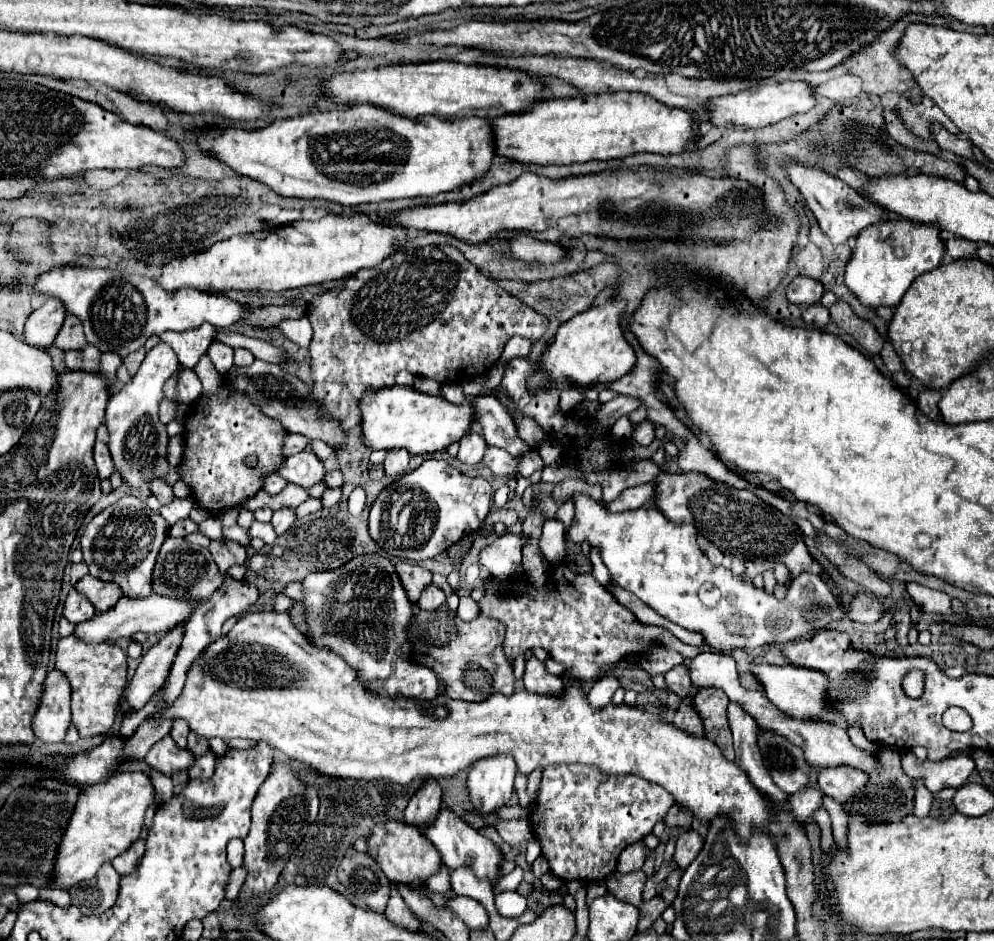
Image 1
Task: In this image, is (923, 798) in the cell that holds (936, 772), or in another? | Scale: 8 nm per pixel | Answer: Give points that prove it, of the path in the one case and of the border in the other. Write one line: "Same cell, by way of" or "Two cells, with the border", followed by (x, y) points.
Two cells, with the border (916, 779), (921, 779), (922, 783), (924, 783), (924, 787), (926, 789), (929, 789), (930, 793), (933, 794)

